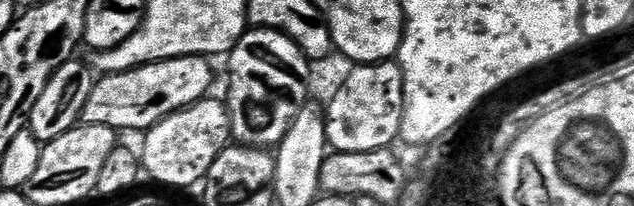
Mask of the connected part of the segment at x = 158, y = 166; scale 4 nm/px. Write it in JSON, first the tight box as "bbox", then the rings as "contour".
{"bbox":[142,98,232,187],"contour":[[[223,98],[199,99],[186,109],[167,115],[143,132],[142,167],[156,183],[164,187],[192,187],[207,179],[216,158],[227,149],[232,139],[228,105]]]}

